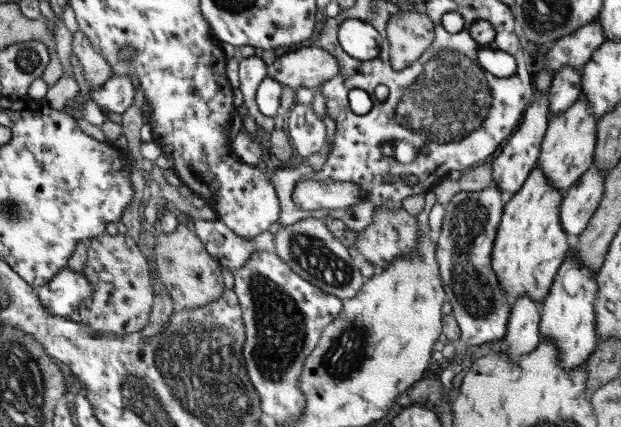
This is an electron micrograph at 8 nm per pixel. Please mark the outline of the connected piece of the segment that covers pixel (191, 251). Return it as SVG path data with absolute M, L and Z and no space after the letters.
M177 224L172 231L154 234L154 237L154 274L166 288L172 300L173 311L202 307L220 297L224 289L222 269L212 260L212 256L208 255L190 225Z

